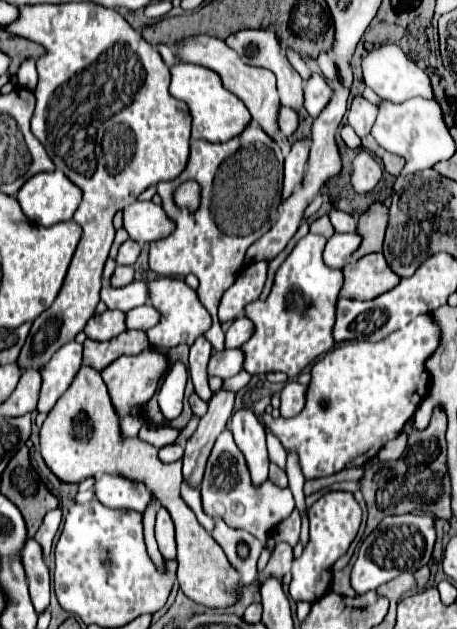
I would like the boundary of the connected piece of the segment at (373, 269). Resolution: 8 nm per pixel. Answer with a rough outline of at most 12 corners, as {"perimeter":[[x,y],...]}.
{"perimeter":[[382,253],[344,269],[340,297],[370,301],[398,285]]}

